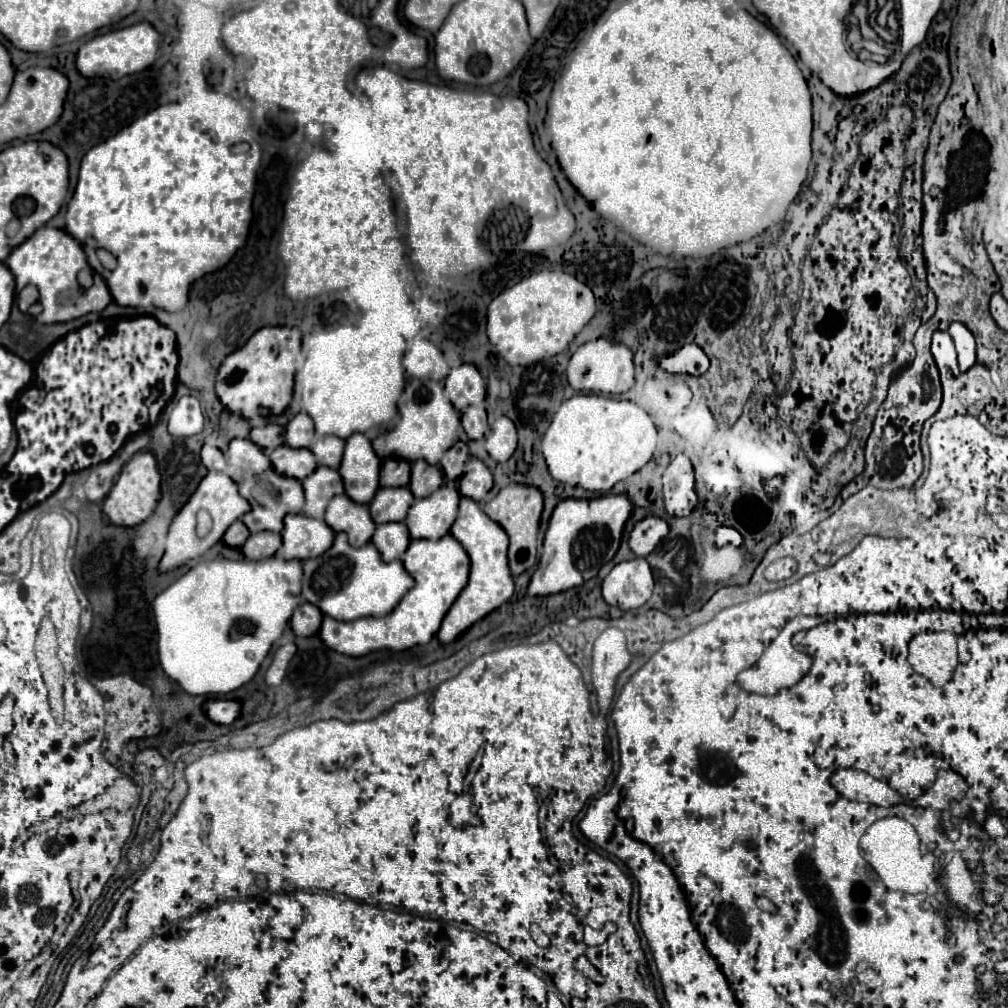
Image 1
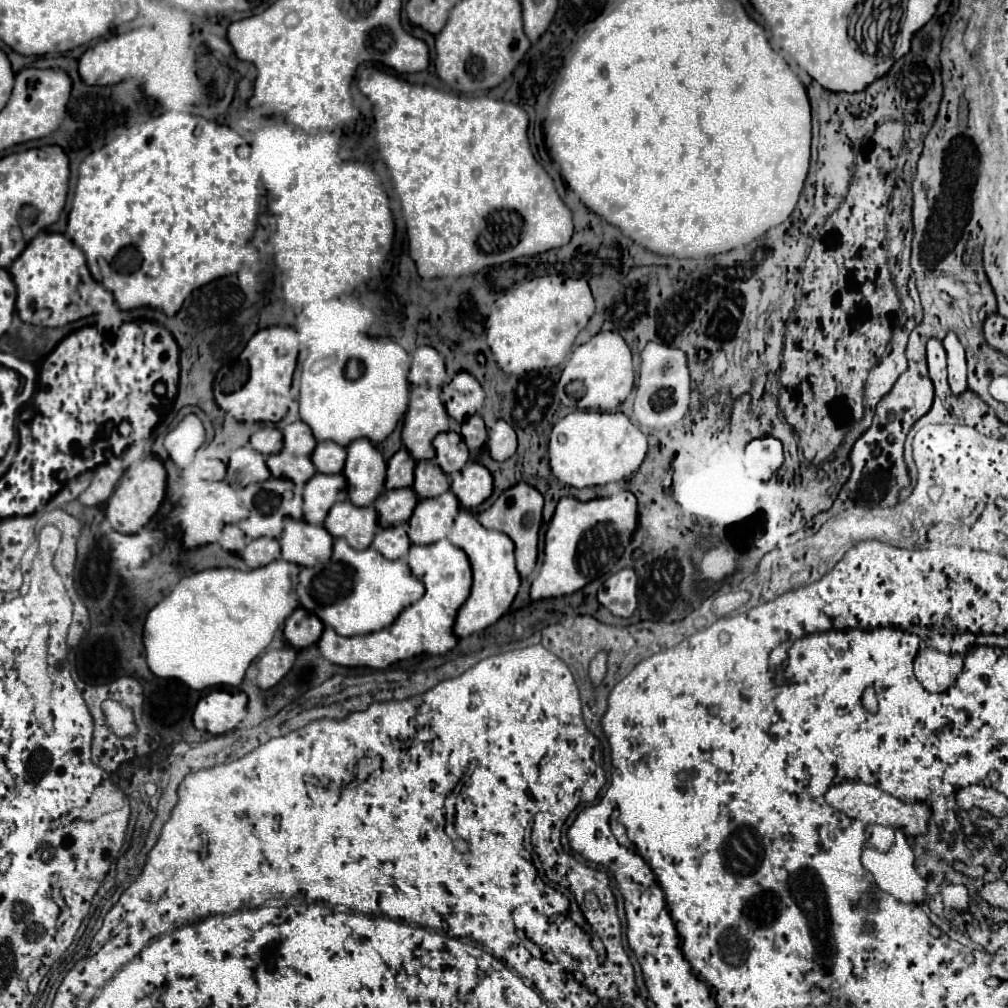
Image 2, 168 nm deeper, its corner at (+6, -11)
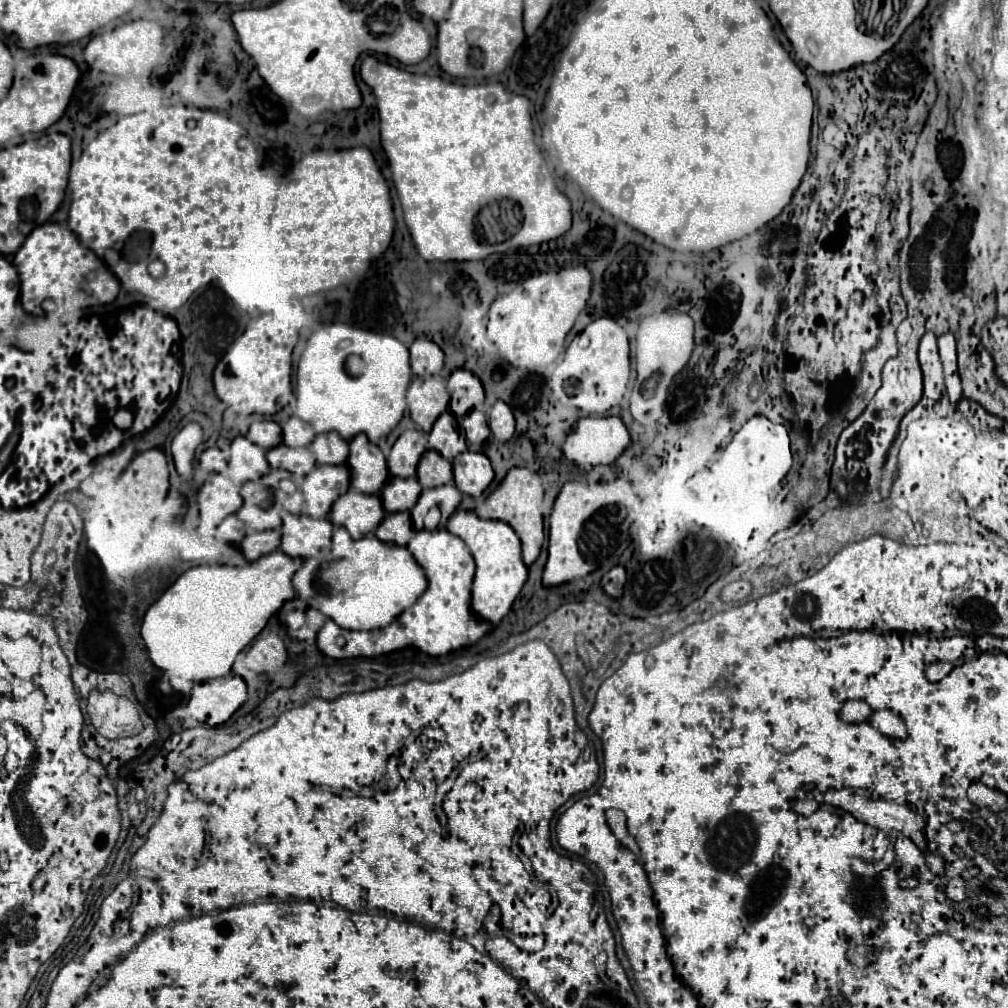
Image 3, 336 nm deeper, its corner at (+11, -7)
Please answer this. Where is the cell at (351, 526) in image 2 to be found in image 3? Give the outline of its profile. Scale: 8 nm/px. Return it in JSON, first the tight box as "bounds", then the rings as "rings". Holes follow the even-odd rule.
{"bounds":[332,491,386,539],"rings":[[[348,491],[332,505],[332,523],[344,525],[352,539],[372,535],[384,515],[386,511],[380,507],[380,495],[364,495],[360,491]]]}

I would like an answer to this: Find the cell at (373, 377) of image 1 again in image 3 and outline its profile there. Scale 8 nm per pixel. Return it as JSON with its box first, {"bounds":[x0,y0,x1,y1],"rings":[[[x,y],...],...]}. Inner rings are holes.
{"bounds":[296,323,410,443],"rings":[[[346,323],[324,325],[308,337],[306,349],[296,367],[296,415],[310,423],[318,433],[338,431],[344,439],[366,433],[372,443],[386,437],[406,411],[406,389],[410,385],[408,347],[392,335],[364,331]]]}

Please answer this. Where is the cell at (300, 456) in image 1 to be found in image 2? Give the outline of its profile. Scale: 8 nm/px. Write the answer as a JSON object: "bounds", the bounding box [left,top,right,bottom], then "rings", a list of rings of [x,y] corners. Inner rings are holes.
{"bounds":[267,453,317,485],"rings":[[[277,453],[271,455],[267,459],[267,467],[271,469],[271,473],[279,479],[289,479],[295,485],[303,485],[307,483],[317,469],[313,467],[309,457],[301,457],[301,455],[287,455],[287,453]]]}

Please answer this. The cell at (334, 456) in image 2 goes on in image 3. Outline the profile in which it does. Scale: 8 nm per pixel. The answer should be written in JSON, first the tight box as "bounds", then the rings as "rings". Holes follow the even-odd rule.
{"bounds":[310,431,350,465],"rings":[[[336,431],[316,435],[310,449],[312,449],[318,463],[332,463],[332,465],[344,463],[350,453],[348,441],[340,439],[340,435],[336,435]]]}

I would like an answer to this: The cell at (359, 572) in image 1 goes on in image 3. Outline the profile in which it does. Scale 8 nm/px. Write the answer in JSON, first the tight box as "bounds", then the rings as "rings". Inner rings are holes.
{"bounds":[292,527,428,629],"rings":[[[334,527],[330,553],[322,559],[306,559],[292,579],[298,597],[322,611],[344,629],[380,629],[406,611],[428,587],[424,571],[416,567],[406,547],[376,537],[352,539],[344,527]]]}

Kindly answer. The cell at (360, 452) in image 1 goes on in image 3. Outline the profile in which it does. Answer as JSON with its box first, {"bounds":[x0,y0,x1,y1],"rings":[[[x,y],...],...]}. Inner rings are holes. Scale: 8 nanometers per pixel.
{"bounds":[348,435,388,495],"rings":[[[358,435],[350,441],[348,465],[354,489],[370,495],[380,493],[380,487],[384,487],[388,479],[386,457],[366,435]]]}

